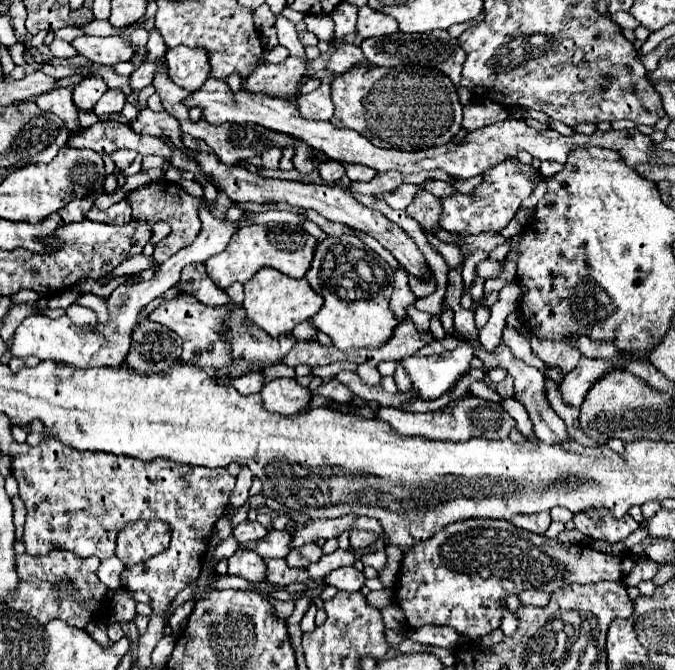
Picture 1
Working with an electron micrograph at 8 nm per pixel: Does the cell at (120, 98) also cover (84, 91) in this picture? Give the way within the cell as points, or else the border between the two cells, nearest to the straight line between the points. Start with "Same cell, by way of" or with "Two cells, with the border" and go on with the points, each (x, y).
Two cells, with the border (93, 111), (93, 108), (96, 106), (96, 103), (109, 91), (109, 89)

